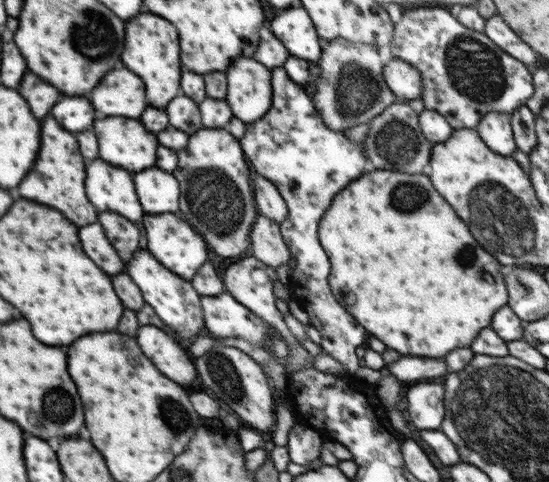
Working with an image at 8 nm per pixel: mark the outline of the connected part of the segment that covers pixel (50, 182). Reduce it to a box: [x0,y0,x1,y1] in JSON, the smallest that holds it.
[20,116,96,226]

